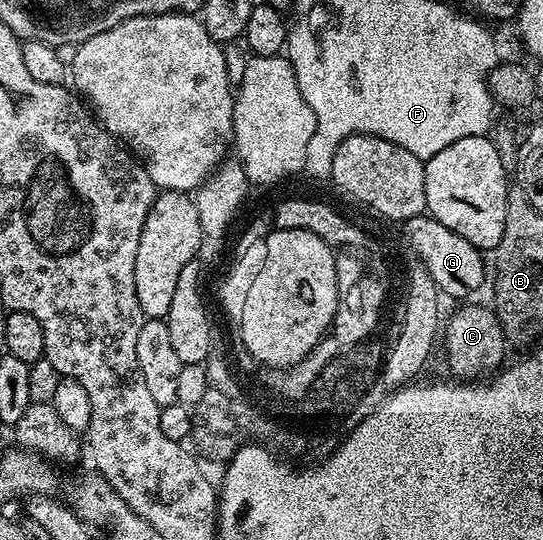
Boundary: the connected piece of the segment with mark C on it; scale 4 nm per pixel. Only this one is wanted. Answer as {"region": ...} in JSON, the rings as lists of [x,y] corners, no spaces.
{"region":[[[475,301],[459,305],[451,316],[446,316],[441,327],[441,349],[447,354],[447,367],[459,381],[479,381],[504,366],[503,354],[509,348],[509,340],[501,329],[501,321],[490,306],[478,307]]]}

